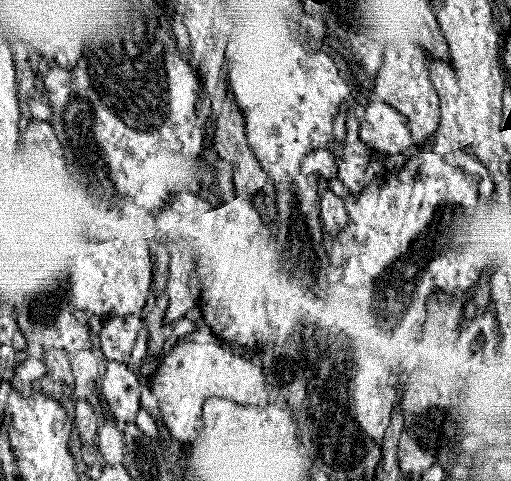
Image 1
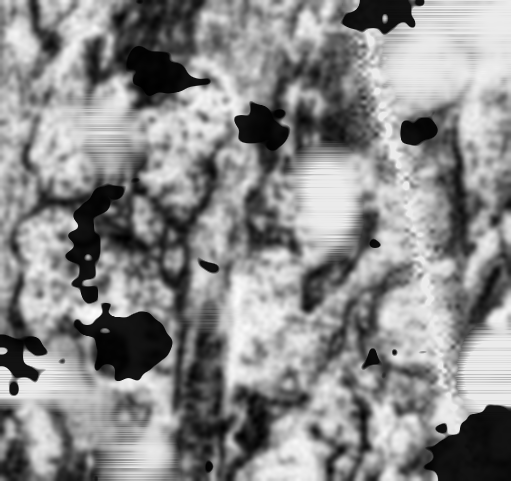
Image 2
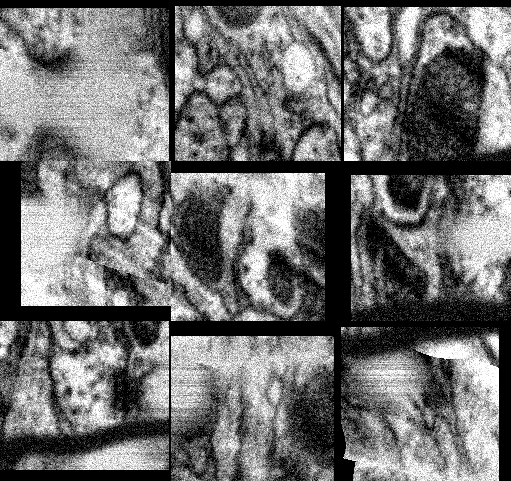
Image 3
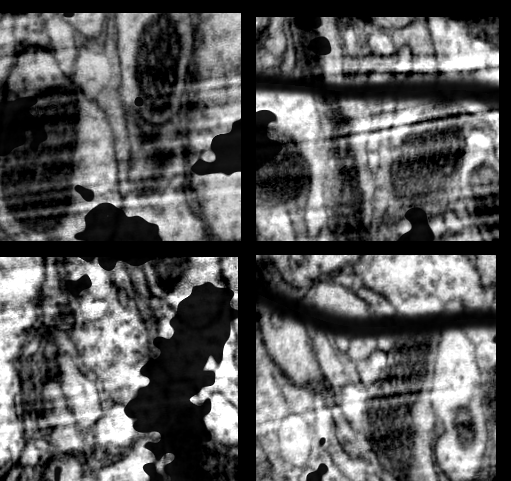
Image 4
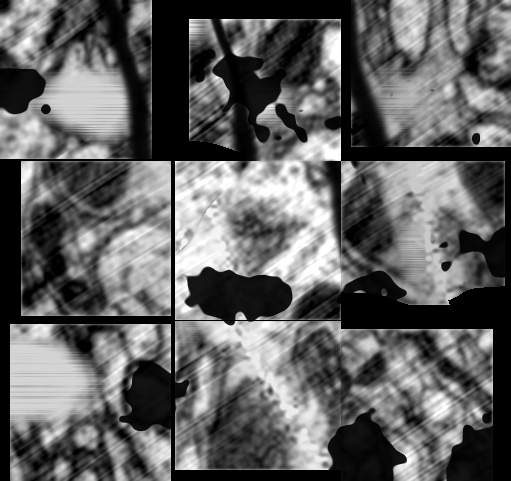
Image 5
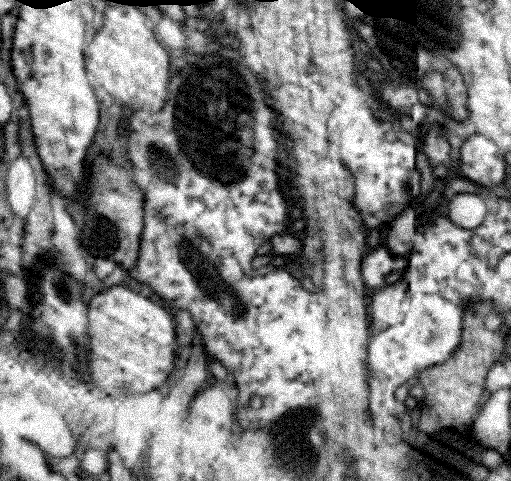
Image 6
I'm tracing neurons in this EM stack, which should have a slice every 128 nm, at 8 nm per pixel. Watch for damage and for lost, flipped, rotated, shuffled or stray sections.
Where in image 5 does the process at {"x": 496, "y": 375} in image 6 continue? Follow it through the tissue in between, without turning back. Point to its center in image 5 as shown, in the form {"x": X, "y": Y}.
{"x": 488, "y": 138}

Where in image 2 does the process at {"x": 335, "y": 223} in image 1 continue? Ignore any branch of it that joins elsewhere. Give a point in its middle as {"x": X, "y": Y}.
{"x": 173, "y": 257}

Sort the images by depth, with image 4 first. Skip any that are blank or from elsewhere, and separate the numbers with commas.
4, 3, 5, 6, 2, 1

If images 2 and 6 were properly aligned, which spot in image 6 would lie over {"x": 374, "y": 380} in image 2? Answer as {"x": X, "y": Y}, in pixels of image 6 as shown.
{"x": 172, "y": 397}

